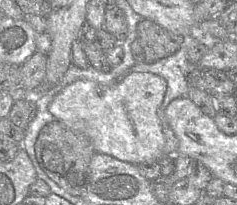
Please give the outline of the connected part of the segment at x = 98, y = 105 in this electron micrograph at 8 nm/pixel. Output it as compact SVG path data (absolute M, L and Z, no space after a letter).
M129 71L114 84L100 84L98 82L90 80L76 80L70 83L69 85L65 86L55 95L55 97L49 105L49 111L55 119L62 121L72 130L85 134L90 139L95 153L107 154L120 161L124 161L134 165L153 164L158 163L160 159L164 156L165 137L158 117L158 108L161 106L163 102L166 89L167 83L165 79L150 72Z

